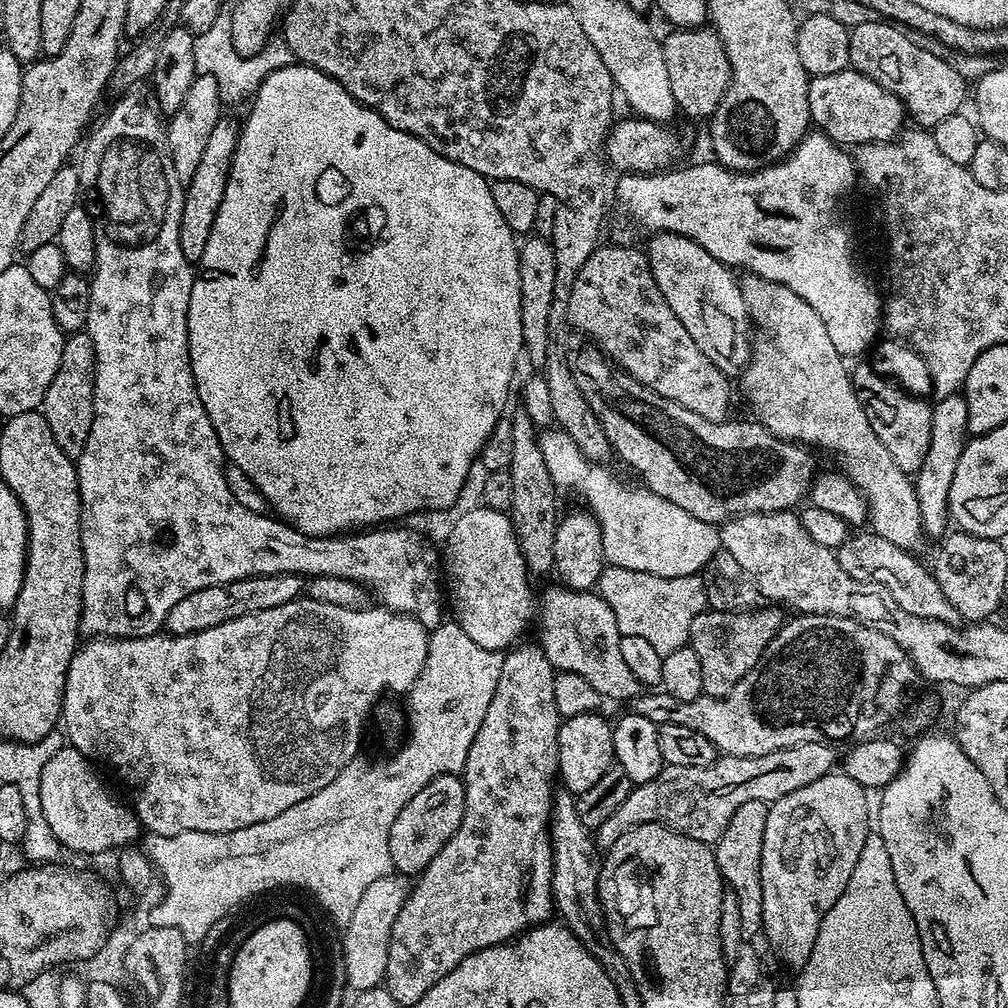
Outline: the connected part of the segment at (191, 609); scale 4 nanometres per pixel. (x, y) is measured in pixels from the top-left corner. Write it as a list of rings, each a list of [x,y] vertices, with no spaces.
[[[294,574],[247,576],[234,582],[211,584],[206,586],[206,590],[194,590],[194,594],[186,594],[186,598],[182,598],[182,602],[170,610],[166,628],[174,636],[210,630],[210,626],[222,626],[222,622],[234,622],[234,618],[242,618],[246,614],[258,614],[258,610],[274,610],[274,606],[297,599],[305,588],[305,577]]]

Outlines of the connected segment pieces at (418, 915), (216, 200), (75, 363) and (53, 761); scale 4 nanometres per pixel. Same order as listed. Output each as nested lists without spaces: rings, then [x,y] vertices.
[[[517,643],[504,652],[502,662],[502,674],[498,674],[498,682],[494,686],[494,698],[490,698],[490,706],[486,706],[486,718],[482,718],[482,726],[478,726],[478,734],[474,734],[474,742],[470,746],[470,754],[466,754],[466,766],[462,773],[464,789],[466,790],[466,810],[462,814],[462,822],[458,830],[434,854],[430,866],[415,877],[411,885],[406,902],[402,902],[402,910],[398,910],[398,916],[394,918],[394,928],[390,930],[390,950],[386,954],[386,974],[384,975],[383,987],[401,1006],[410,1006],[434,986],[434,982],[442,982],[450,970],[454,970],[470,954],[486,950],[490,946],[507,944],[515,940],[522,932],[529,928],[537,928],[539,924],[549,923],[554,916],[554,905],[552,903],[552,802],[554,799],[554,787],[558,780],[560,767],[558,766],[558,730],[562,718],[558,714],[558,706],[554,706],[554,678],[557,670],[552,667],[543,647],[539,643],[524,644]]]
[[[222,118],[218,126],[214,126],[214,131],[206,141],[206,151],[198,161],[198,170],[194,170],[194,178],[186,185],[178,238],[182,246],[182,254],[190,262],[200,261],[206,250],[206,242],[210,242],[210,230],[214,230],[214,218],[218,218],[218,206],[222,206],[222,194],[226,190],[238,141],[240,141],[238,124],[228,118]]]
[[[87,331],[71,333],[64,341],[62,362],[58,374],[54,374],[54,382],[50,382],[46,390],[42,411],[50,426],[50,434],[54,434],[54,442],[58,442],[64,453],[73,458],[78,458],[82,450],[86,450],[86,438],[90,438],[90,426],[94,422],[95,377],[94,342]]]
[[[61,746],[58,754],[46,762],[42,770],[42,786],[40,787],[39,811],[50,822],[50,830],[60,844],[61,849],[72,852],[108,852],[131,845],[136,835],[142,832],[142,825],[135,811],[127,803],[124,804],[112,793],[112,788],[95,772],[93,761],[83,756],[77,748]]]

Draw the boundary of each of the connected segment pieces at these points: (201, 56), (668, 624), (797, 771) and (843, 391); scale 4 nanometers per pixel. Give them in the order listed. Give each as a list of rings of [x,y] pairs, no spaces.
[[[222,14],[210,25],[206,34],[196,37],[194,42],[194,62],[197,73],[212,76],[218,82],[220,99],[225,105],[236,104],[239,100],[247,101],[255,97],[260,89],[260,83],[274,70],[284,68],[293,63],[294,57],[290,49],[284,45],[283,39],[272,38],[265,44],[264,49],[254,56],[243,56],[234,50],[234,38],[232,37],[232,17]]]
[[[608,566],[600,576],[598,594],[613,610],[622,636],[646,638],[662,657],[688,644],[690,622],[708,608],[704,578],[700,574],[662,578],[649,572]]]
[[[831,743],[799,744],[782,750],[774,750],[770,754],[761,756],[725,756],[721,755],[710,766],[674,766],[667,765],[657,776],[650,778],[650,782],[638,784],[633,787],[632,793],[602,822],[600,828],[595,829],[594,839],[601,849],[607,850],[618,842],[618,838],[626,830],[643,824],[661,824],[663,828],[669,828],[675,832],[681,832],[683,836],[694,838],[698,842],[709,846],[715,845],[716,839],[726,830],[726,822],[742,806],[742,802],[754,802],[762,800],[771,802],[790,794],[794,790],[802,790],[802,786],[810,786],[810,782],[818,782],[827,772],[833,771],[838,764],[838,752]]]
[[[748,274],[743,277],[742,287],[749,317],[758,332],[760,328],[760,337],[755,337],[754,351],[742,370],[744,396],[752,407],[751,415],[780,440],[795,440],[797,444],[812,450],[825,448],[828,452],[844,456],[844,475],[850,478],[850,482],[854,482],[854,486],[858,486],[868,502],[871,531],[886,538],[886,542],[894,542],[894,546],[916,550],[922,537],[922,518],[918,510],[915,483],[909,473],[898,470],[890,450],[886,450],[886,446],[882,446],[882,438],[874,434],[874,426],[870,426],[866,418],[866,410],[860,404],[860,394],[854,387],[853,377],[852,380],[848,377],[845,357],[834,350],[834,342],[830,342],[826,322],[818,318],[814,306],[798,298],[798,294],[786,286]]]

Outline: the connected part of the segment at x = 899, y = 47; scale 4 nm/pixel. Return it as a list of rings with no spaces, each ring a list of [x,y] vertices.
[[[878,19],[874,22],[865,22],[862,25],[853,27],[849,31],[850,38],[850,58],[849,65],[855,68],[857,72],[866,74],[866,78],[874,78],[878,86],[882,86],[890,94],[894,94],[904,104],[905,113],[917,120],[919,127],[924,130],[931,130],[936,127],[942,118],[950,118],[961,111],[964,104],[964,88],[966,81],[961,75],[942,62],[929,51],[922,50],[919,45],[915,45],[910,38],[906,38],[904,29],[891,23]]]

